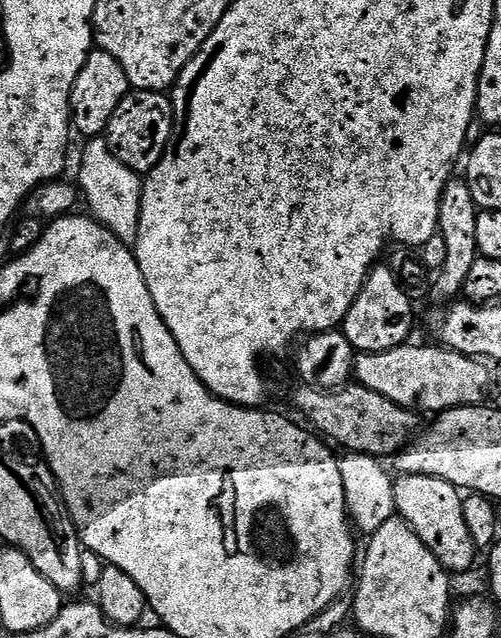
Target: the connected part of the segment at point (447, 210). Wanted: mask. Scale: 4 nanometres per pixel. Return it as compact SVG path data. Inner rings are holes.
M452 178L444 184L441 206L439 207L439 230L437 235L445 240L446 261L438 270L429 288L432 298L437 303L443 304L442 306L450 305L456 298L463 296L465 278L469 278L469 270L473 267L473 262L479 260L477 218L480 211L477 202L473 202L473 193L469 191L466 179Z

